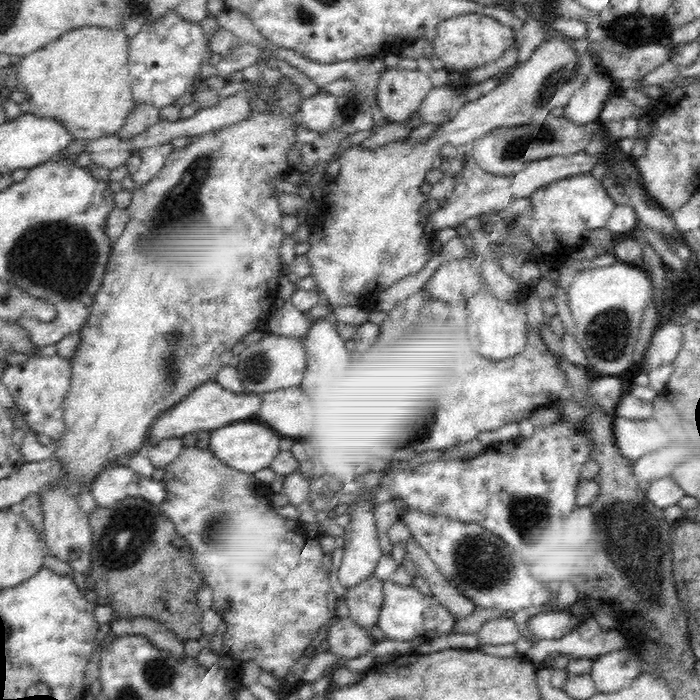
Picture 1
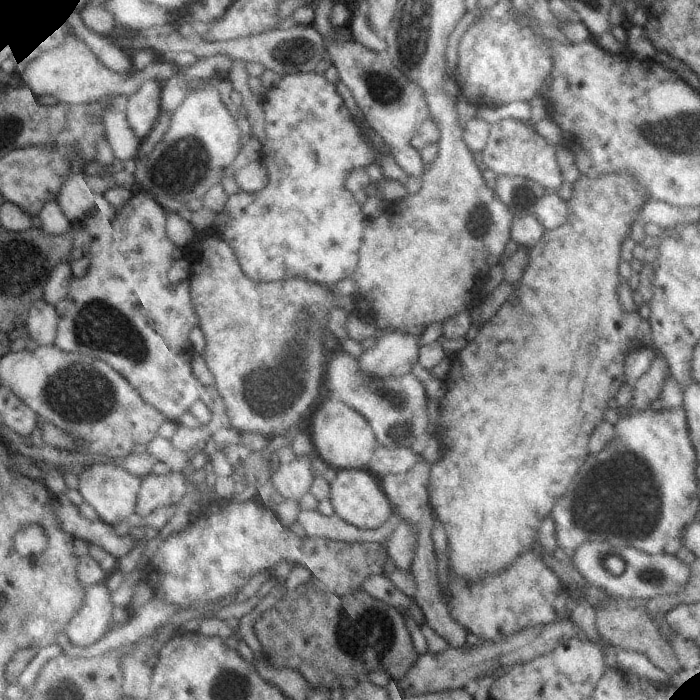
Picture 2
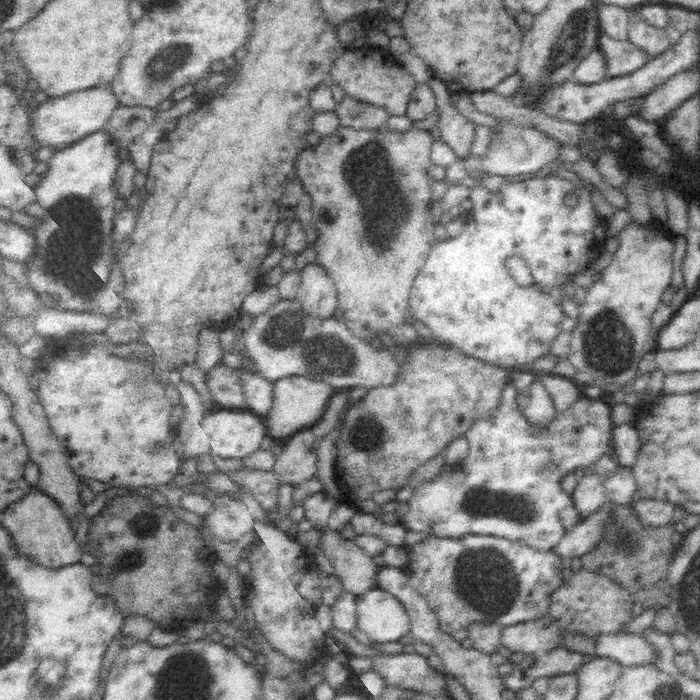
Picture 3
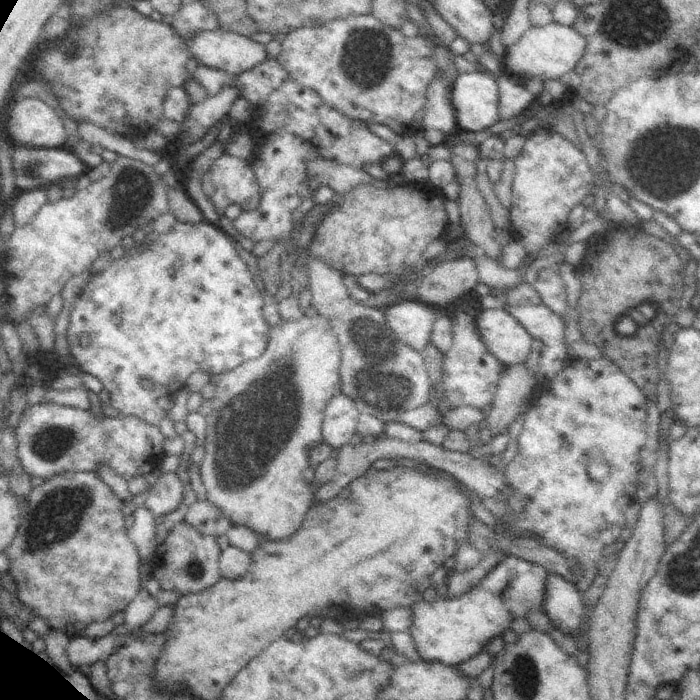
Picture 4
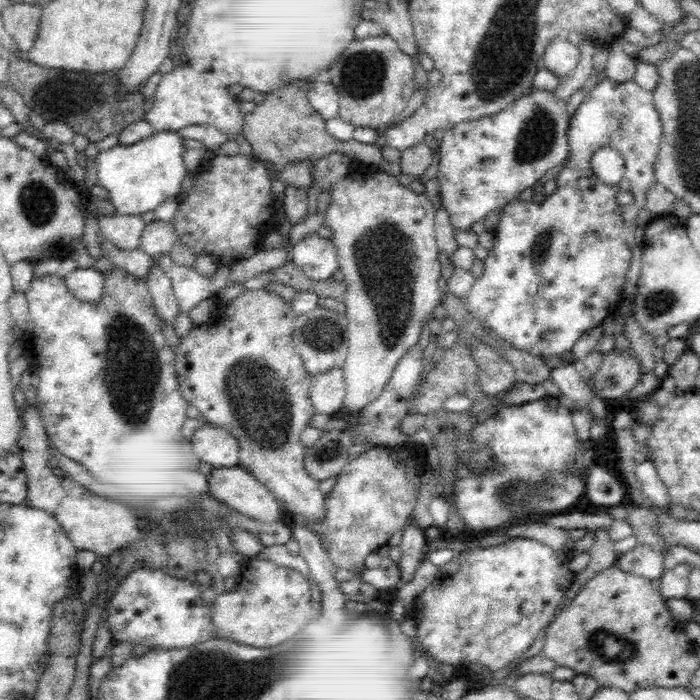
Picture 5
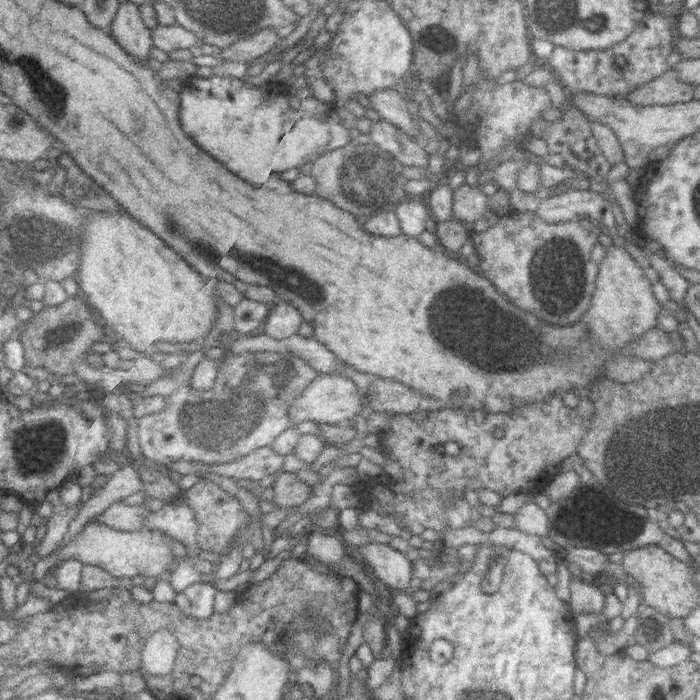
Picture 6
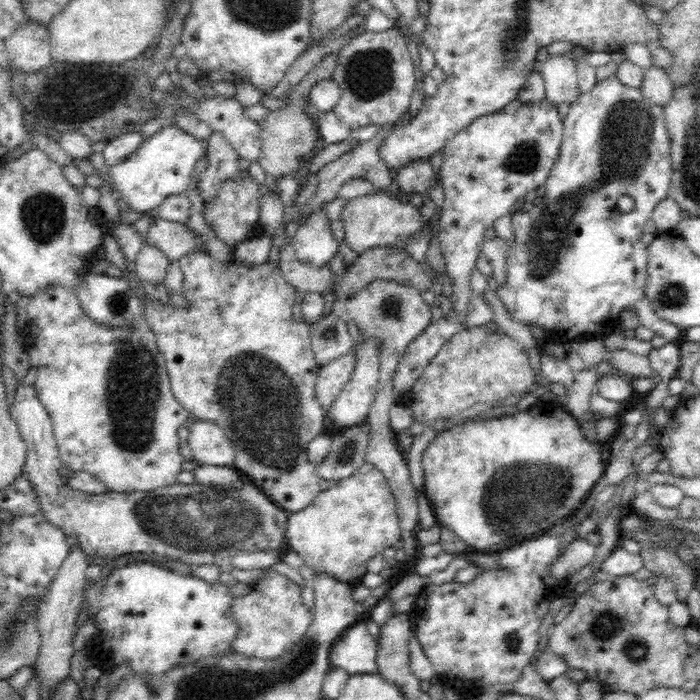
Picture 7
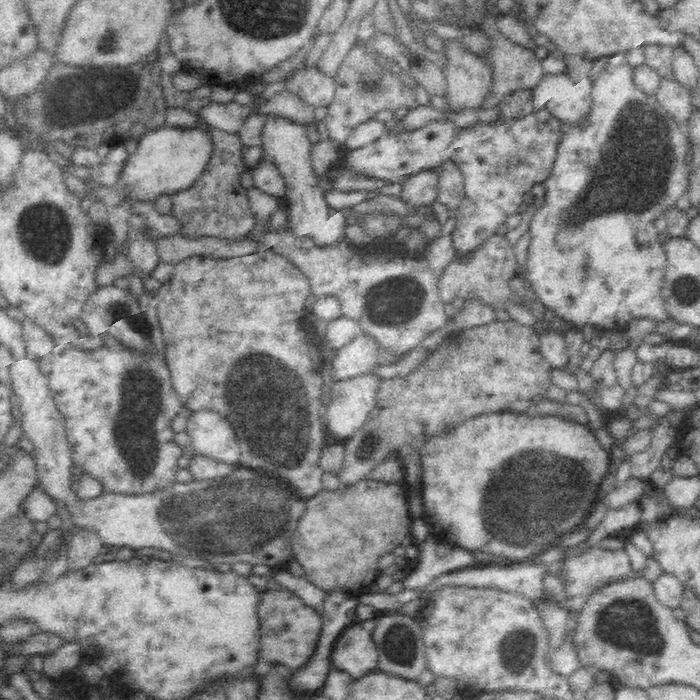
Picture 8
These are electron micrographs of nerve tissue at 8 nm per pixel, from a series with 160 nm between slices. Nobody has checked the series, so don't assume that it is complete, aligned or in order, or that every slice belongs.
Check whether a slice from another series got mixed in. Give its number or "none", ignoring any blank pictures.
6

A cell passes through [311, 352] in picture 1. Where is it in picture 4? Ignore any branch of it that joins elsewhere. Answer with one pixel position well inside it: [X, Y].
[339, 423]

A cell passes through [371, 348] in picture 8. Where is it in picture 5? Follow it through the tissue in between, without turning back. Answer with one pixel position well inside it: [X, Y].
[328, 392]

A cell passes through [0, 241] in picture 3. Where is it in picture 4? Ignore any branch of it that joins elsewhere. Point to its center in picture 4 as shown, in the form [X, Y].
[563, 605]

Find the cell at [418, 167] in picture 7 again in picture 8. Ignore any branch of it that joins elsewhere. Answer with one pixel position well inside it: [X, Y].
[421, 190]

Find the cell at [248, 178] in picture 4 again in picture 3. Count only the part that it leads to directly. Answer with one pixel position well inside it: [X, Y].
[537, 406]

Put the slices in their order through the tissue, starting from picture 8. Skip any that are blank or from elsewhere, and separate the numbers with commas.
8, 7, 5, 4, 3, 2, 1

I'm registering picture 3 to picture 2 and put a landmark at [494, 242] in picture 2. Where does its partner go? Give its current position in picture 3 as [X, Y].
[336, 159]

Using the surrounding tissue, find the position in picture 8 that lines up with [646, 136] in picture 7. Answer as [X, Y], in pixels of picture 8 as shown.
[653, 133]

